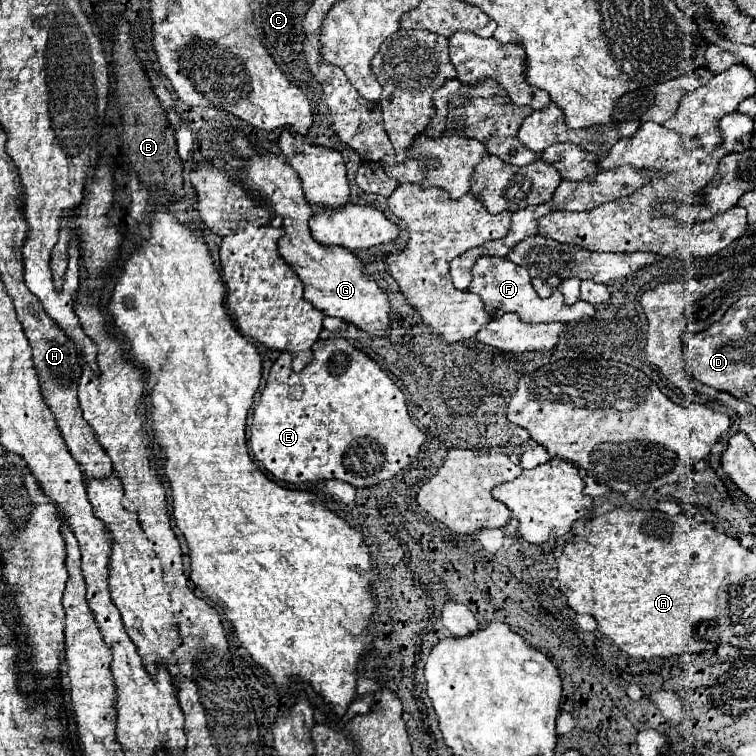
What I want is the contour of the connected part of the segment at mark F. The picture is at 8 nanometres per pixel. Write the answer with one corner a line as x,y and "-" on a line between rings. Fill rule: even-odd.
482,256
476,266
472,266
472,282
468,286
468,292
478,294
486,306
486,312
492,318
500,318
502,314
514,312
520,316
522,322
574,322
586,316
592,316
596,310
592,304
588,302
574,302
574,304
564,304
563,296
558,290
552,292
552,296
548,300
540,298
536,294
536,290
530,284
530,274
526,274
526,270
522,270
522,266
514,264
514,262
506,262
504,258
490,258
490,256

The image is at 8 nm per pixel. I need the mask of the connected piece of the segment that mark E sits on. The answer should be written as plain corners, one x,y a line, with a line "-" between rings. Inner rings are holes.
318,340
312,346
312,360
302,372
290,368
292,356
282,352
272,364
268,384
262,390
260,402
254,408
250,448
258,462
278,480
290,484
316,480
344,480
356,488
384,482
416,460
424,432
410,420
406,398
386,372
354,348
348,340

